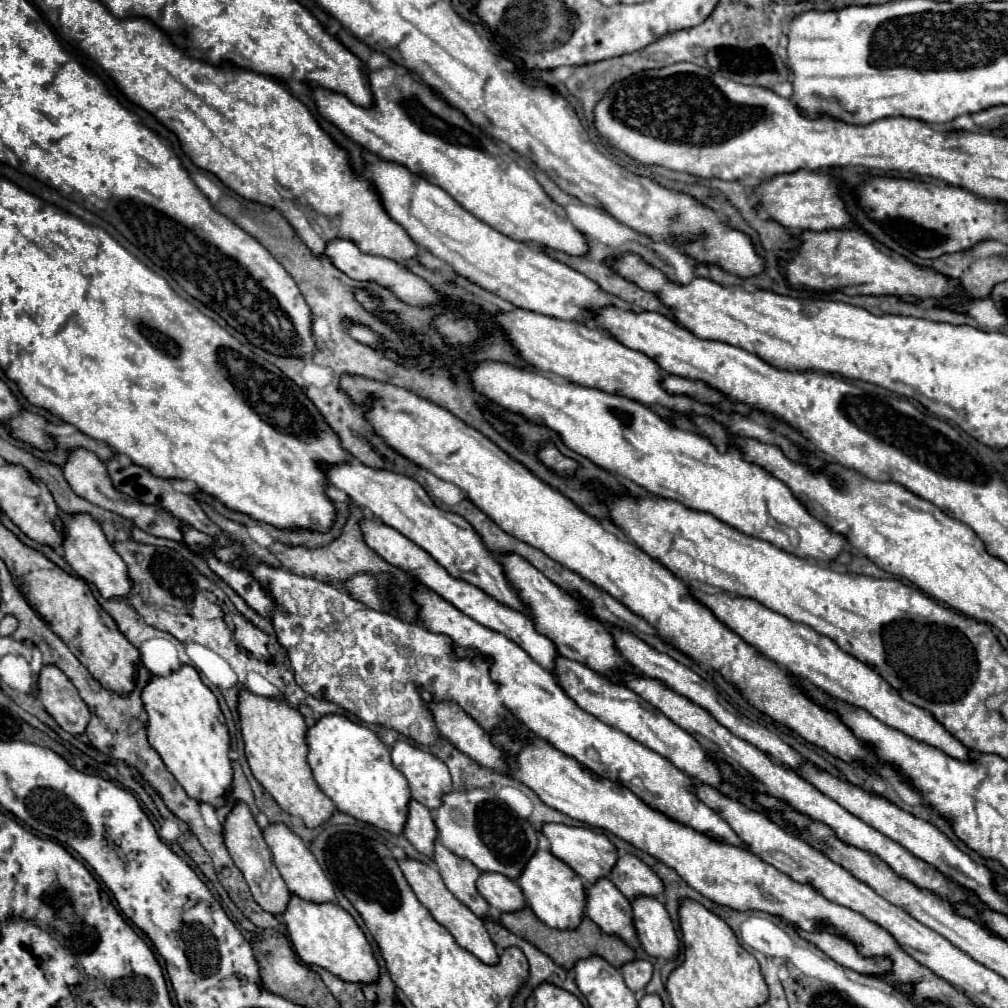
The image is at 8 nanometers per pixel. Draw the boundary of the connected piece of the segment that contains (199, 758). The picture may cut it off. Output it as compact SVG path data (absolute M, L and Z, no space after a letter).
M182 666L180 670L172 672L170 676L152 676L148 686L142 692L142 702L148 714L148 742L160 754L162 762L166 764L168 772L176 778L176 782L186 790L190 798L196 802L206 802L214 808L224 806L224 796L232 792L232 762L228 758L230 750L230 734L226 728L226 718L218 706L216 696L212 690L200 680L196 668Z

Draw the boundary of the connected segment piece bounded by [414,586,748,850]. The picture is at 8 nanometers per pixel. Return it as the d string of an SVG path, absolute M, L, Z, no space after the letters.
M418 586L414 590L414 600L420 604L420 620L426 626L426 630L434 630L436 634L450 634L458 646L478 646L482 654L490 654L490 662L494 662L490 674L494 682L502 686L502 690L508 696L508 710L516 716L518 722L522 722L532 734L544 738L550 742L556 750L564 752L566 756L578 760L582 766L592 770L594 774L608 778L612 782L618 782L632 790L640 800L644 800L650 808L662 812L670 820L676 820L684 826L694 828L700 834L706 834L708 838L724 840L726 844L734 844L748 850L748 844L740 840L740 836L730 828L730 824L716 812L714 808L706 806L702 800L694 794L694 780L678 770L670 760L662 758L654 750L642 746L628 734L600 722L596 716L582 710L556 682L554 674L538 666L516 642L506 638L504 634L498 634L466 614L462 614L458 608L442 600L436 592Z

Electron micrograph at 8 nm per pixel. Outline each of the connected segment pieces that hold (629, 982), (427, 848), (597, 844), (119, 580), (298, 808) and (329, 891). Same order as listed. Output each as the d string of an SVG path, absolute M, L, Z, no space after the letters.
M634 960L634 962L628 962L622 966L622 976L624 976L626 986L632 992L638 992L638 990L644 990L644 986L650 982L652 970L654 968L648 960Z
M412 800L408 806L408 822L404 826L404 836L412 842L412 846L420 854L428 858L434 856L434 842L438 838L438 828L434 824L432 812L416 800Z
M546 824L542 828L542 834L550 840L550 852L562 862L566 862L576 874L580 874L580 878L586 884L594 884L600 878L606 878L616 866L618 852L606 834L598 834L582 826L564 826L564 824Z
M88 514L64 516L64 558L72 566L72 570L88 584L94 584L104 598L128 600L130 590L132 590L128 566L118 556L118 552L108 544L98 522L94 522Z
M248 690L240 692L238 712L244 738L244 752L254 778L264 786L264 790L278 802L284 812L288 812L290 816L300 816L306 828L318 828L328 822L336 812L336 806L318 788L310 764L306 760L308 726L302 714L282 700L262 698Z
M272 824L270 828L264 830L264 840L268 844L268 848L272 850L274 856L274 864L278 866L288 890L308 902L314 904L326 904L326 902L336 902L336 894L334 894L334 886L330 884L330 880L326 878L324 870L320 868L318 860L314 858L314 854L310 852L310 848L302 842L300 836L296 836L292 830L288 830L284 824Z

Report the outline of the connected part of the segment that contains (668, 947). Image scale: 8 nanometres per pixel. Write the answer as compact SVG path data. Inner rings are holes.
M638 896L632 900L632 910L642 948L654 958L674 960L680 952L680 940L664 904L650 896Z

